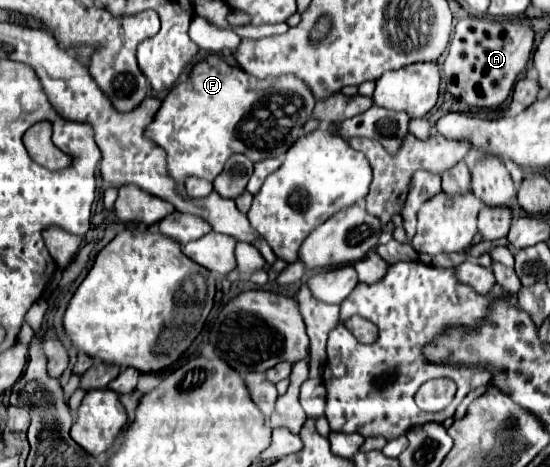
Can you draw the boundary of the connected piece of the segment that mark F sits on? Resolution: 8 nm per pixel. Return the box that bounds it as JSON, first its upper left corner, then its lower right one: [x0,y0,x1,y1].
[146,54,316,184]

